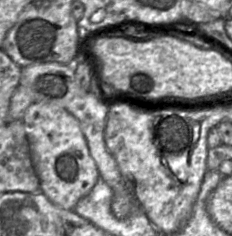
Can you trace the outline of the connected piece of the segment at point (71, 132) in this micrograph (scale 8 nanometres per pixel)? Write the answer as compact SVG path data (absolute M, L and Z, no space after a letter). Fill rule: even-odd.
M33 102L25 111L22 119L30 148L34 170L42 192L53 204L73 210L77 202L88 195L99 179L99 172L90 155L88 144L78 120L66 109L50 103Z

